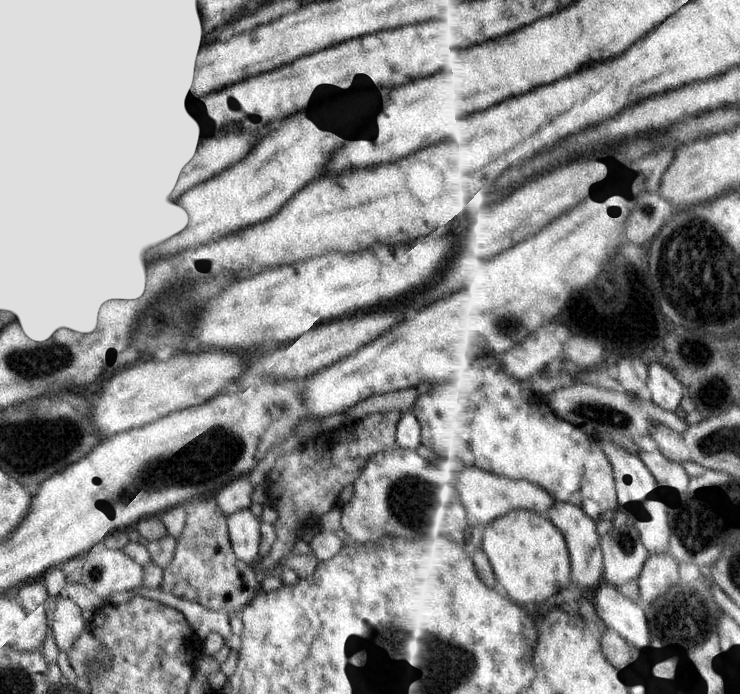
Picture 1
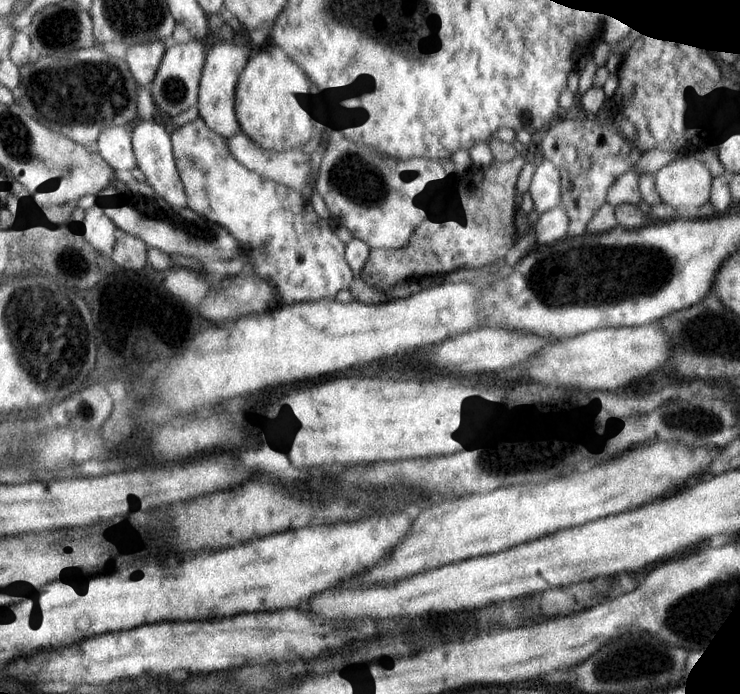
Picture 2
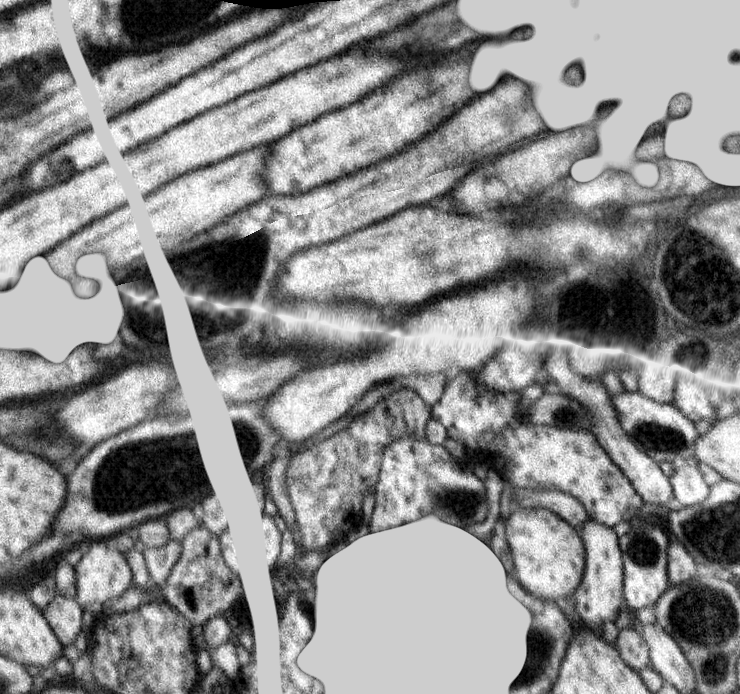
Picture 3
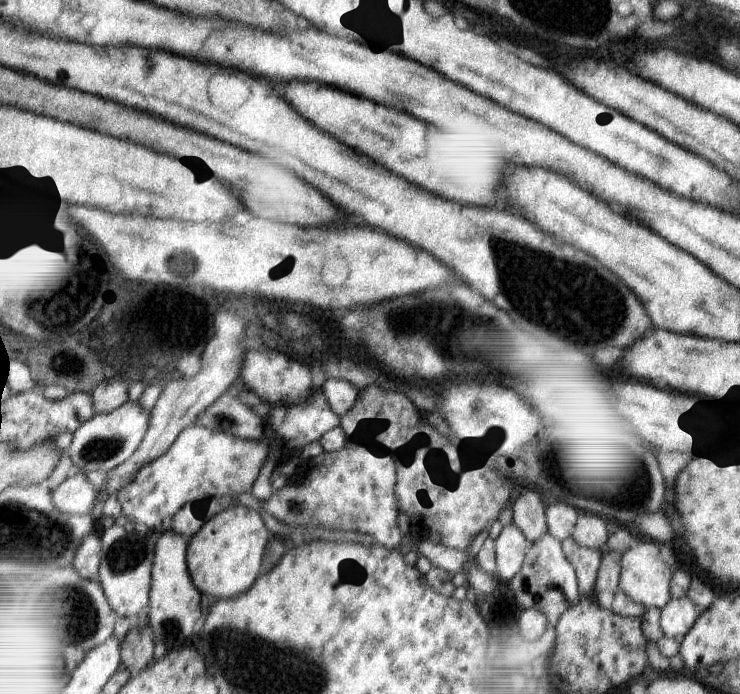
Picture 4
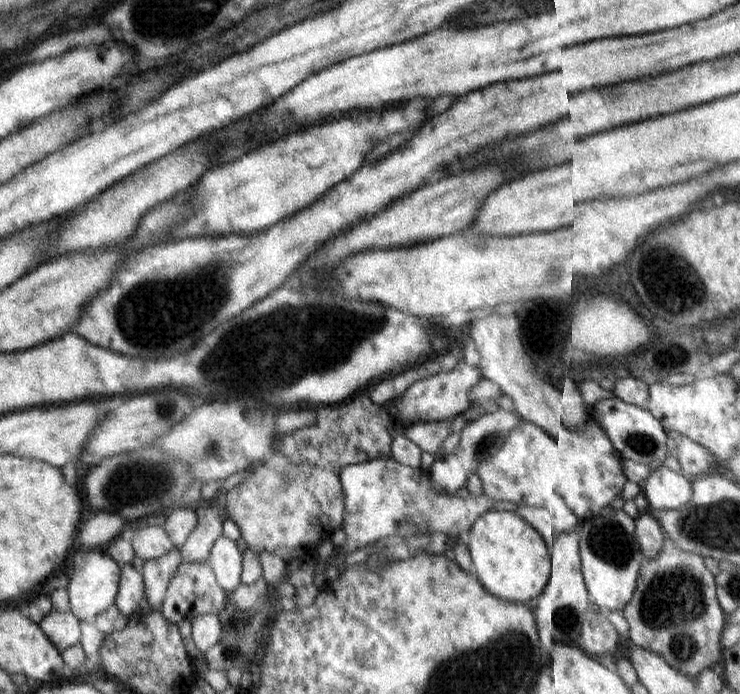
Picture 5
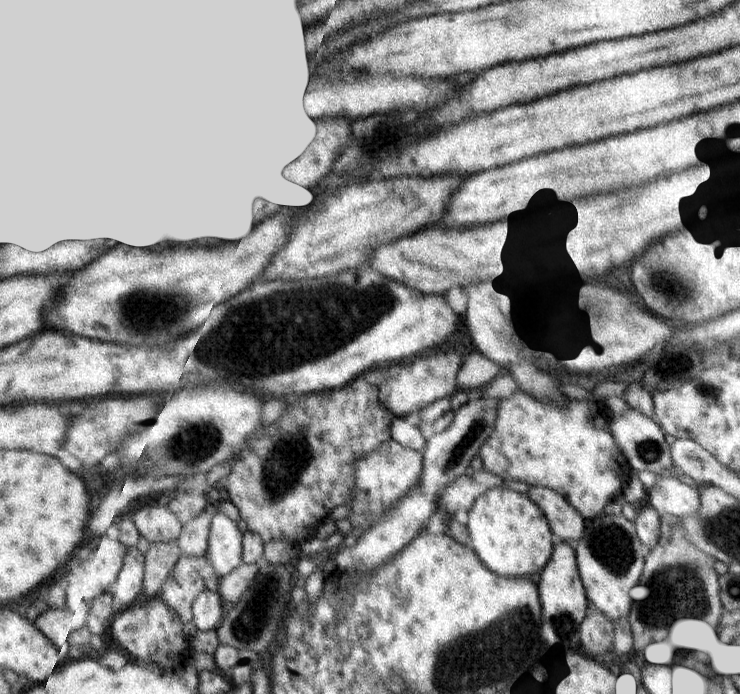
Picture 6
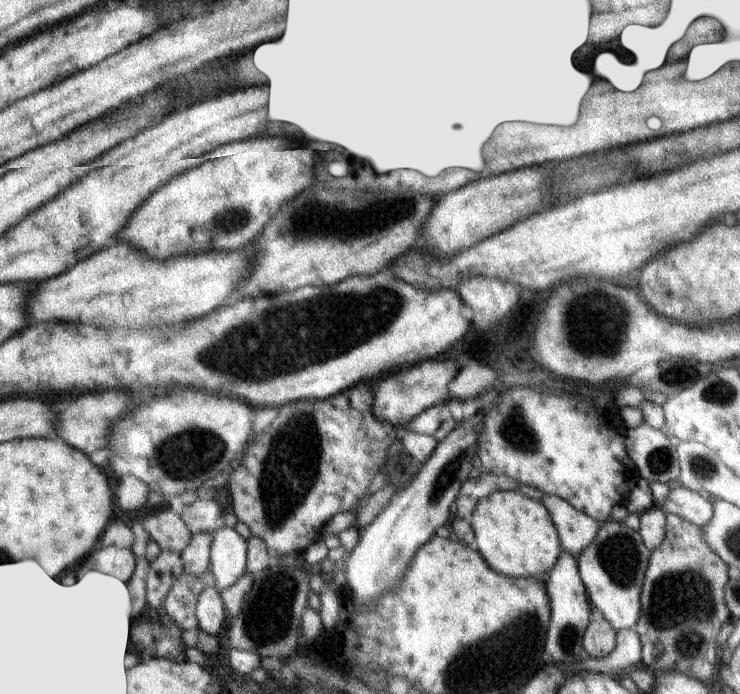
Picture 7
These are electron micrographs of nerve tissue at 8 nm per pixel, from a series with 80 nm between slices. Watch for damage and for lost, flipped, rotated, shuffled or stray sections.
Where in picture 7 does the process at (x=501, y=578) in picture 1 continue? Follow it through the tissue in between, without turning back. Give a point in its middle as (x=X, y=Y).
(x=516, y=535)

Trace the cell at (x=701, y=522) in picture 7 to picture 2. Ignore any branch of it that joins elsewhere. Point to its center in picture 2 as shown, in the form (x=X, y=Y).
(x=114, y=144)

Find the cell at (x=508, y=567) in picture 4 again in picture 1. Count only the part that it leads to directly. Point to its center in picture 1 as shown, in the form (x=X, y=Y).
(x=245, y=529)

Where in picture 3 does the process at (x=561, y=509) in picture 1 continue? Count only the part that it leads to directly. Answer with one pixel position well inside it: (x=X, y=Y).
(x=600, y=597)

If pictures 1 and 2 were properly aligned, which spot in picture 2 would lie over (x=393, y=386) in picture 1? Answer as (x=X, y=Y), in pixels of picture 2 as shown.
(x=364, y=304)

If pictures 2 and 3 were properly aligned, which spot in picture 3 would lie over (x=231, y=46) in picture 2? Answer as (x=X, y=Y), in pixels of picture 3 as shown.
(x=601, y=606)

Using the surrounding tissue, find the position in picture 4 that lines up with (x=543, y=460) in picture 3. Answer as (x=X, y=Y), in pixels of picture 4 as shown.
(x=223, y=464)

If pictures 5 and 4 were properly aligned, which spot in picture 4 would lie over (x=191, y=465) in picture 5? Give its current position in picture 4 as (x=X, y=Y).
(x=548, y=454)

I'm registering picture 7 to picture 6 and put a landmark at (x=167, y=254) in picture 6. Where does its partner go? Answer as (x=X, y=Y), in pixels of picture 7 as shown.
(x=181, y=245)

